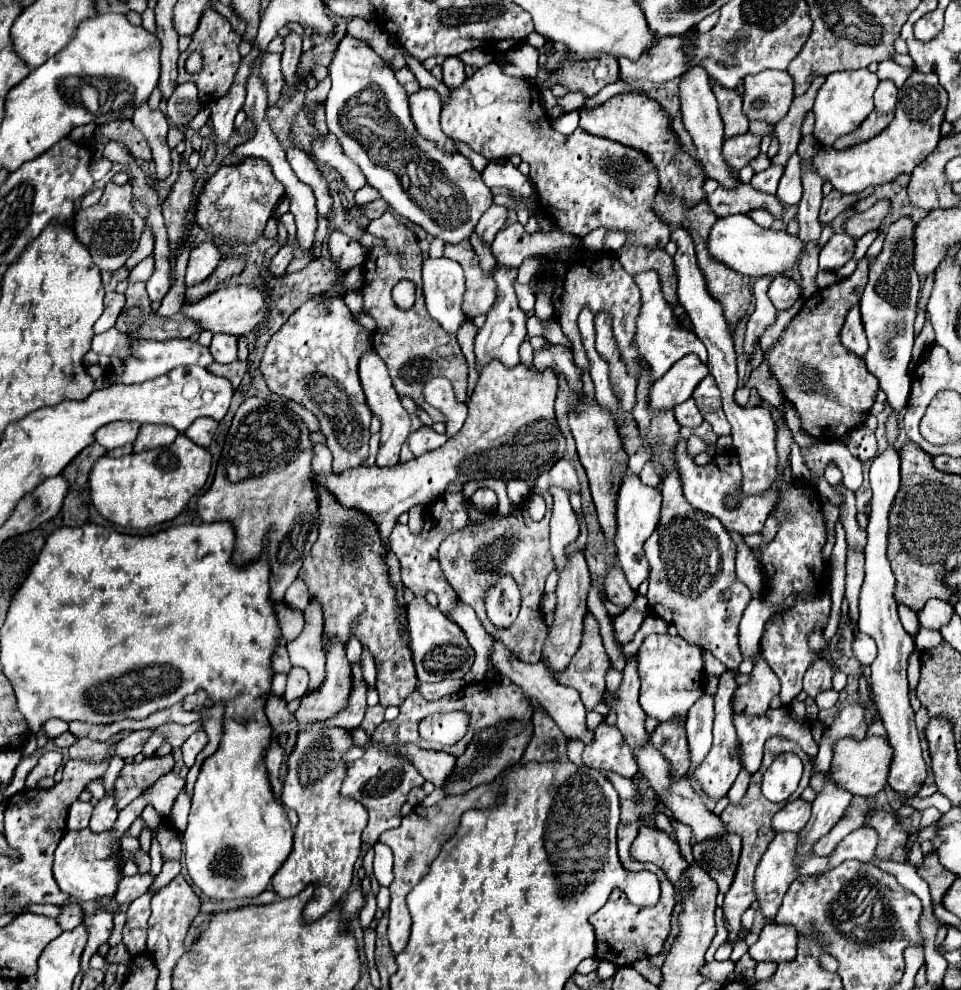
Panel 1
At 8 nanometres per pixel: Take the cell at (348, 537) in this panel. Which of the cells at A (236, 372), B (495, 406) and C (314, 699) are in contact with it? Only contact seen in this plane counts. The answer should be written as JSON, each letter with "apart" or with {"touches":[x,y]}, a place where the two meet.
{"A":"apart","B":{"touches":[377,535]},"C":{"touches":[337,637]}}

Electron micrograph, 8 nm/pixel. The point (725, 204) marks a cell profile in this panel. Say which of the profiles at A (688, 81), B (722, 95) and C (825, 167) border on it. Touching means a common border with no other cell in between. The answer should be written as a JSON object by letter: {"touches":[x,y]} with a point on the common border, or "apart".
{"A":{"touches":[730,189]},"B":"apart","C":"apart"}

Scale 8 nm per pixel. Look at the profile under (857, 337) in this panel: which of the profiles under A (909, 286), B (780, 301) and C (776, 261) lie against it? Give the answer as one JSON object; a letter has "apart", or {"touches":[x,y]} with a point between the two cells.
{"A":{"touches":[863,329]},"B":"apart","C":"apart"}

